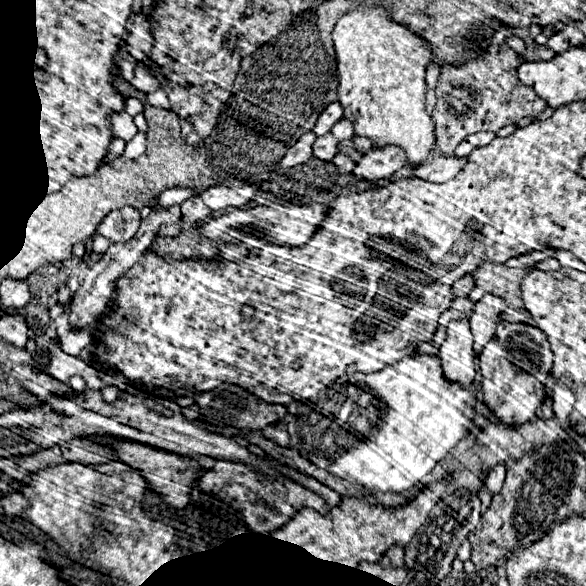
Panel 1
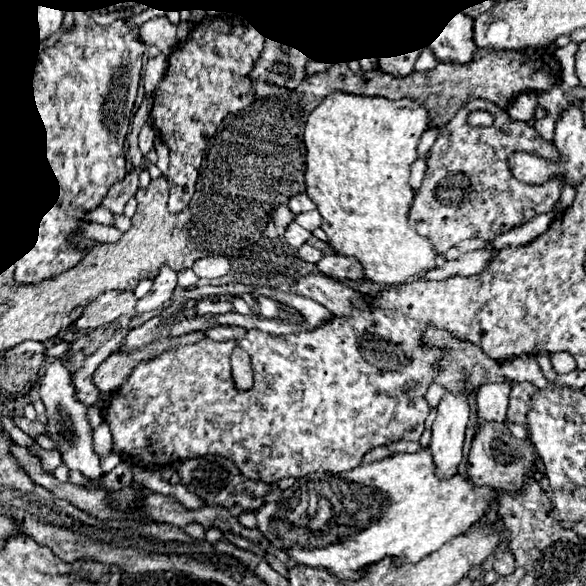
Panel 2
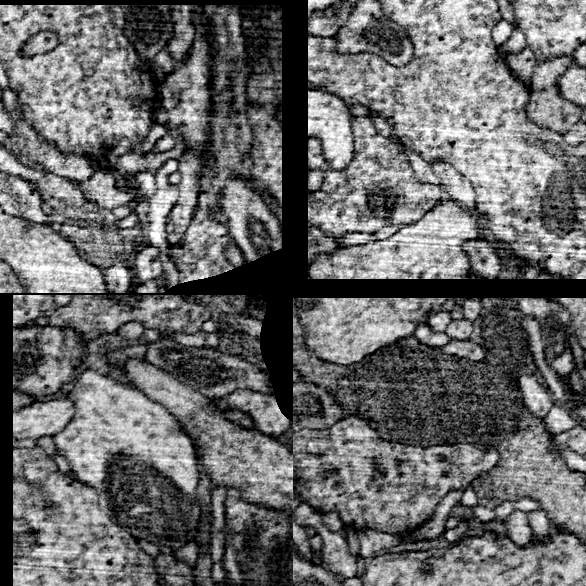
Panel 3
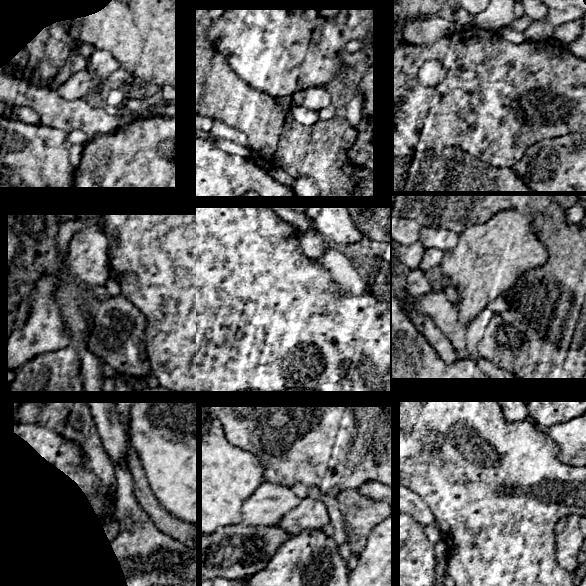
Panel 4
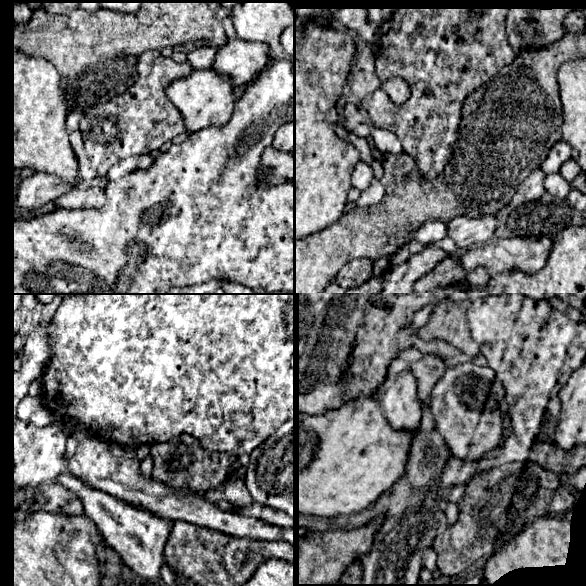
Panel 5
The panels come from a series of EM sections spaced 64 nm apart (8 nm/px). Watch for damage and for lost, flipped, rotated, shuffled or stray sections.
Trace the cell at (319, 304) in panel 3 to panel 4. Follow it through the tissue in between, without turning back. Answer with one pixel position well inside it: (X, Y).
(483, 266)

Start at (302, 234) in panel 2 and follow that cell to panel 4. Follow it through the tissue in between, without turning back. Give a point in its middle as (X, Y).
(412, 254)

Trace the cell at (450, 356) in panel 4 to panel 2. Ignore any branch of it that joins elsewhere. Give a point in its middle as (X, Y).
(471, 264)

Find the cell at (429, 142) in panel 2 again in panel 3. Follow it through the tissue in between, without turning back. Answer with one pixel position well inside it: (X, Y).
(344, 240)

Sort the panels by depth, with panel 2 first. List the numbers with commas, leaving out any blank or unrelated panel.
2, 3, 1, 5, 4

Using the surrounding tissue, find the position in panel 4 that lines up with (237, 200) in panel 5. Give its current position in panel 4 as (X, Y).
(522, 513)

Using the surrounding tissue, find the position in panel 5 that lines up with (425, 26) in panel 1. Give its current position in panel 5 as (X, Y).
(69, 55)

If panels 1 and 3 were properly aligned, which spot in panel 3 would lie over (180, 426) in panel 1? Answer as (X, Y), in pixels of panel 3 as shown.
(192, 63)

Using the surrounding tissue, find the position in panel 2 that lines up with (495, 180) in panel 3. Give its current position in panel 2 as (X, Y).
(428, 307)

